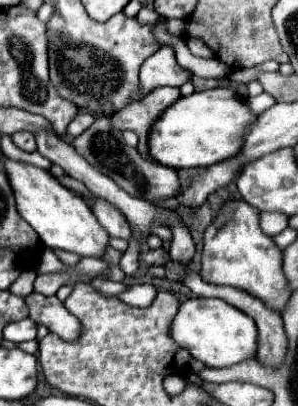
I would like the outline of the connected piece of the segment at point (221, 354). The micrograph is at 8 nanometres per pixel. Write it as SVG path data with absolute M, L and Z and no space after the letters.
M193 297L179 305L175 317L169 325L171 339L183 349L187 349L195 359L205 363L207 367L231 367L235 363L241 363L243 359L249 359L257 353L257 327L255 321L239 311L237 307L231 307L223 299L205 299L205 297Z

